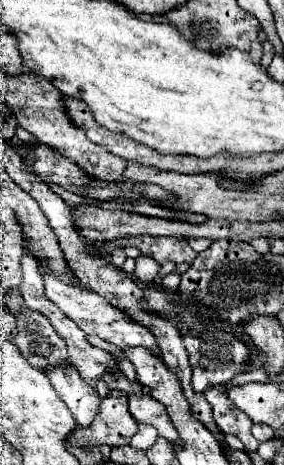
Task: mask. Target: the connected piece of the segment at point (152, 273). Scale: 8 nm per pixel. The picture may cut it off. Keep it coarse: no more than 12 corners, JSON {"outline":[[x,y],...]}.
{"outline":[[140,255],[135,261],[135,278],[153,282],[161,264]]}

